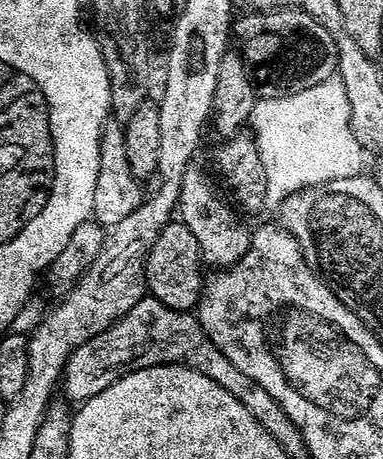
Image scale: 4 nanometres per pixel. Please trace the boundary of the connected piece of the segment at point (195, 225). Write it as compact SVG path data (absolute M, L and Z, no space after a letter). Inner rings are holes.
M198 165L188 167L179 189L177 212L179 220L193 232L200 247L201 258L212 267L227 267L237 262L249 249L251 232L236 217L235 208L221 186Z

